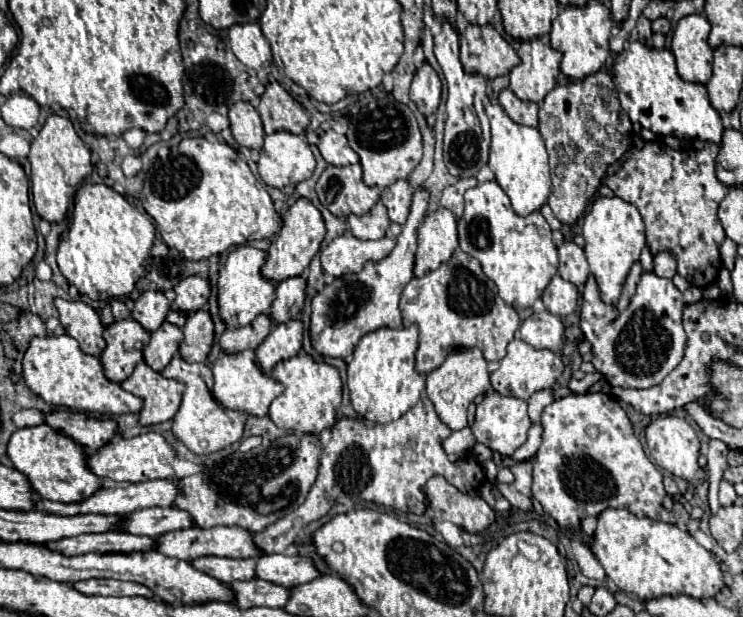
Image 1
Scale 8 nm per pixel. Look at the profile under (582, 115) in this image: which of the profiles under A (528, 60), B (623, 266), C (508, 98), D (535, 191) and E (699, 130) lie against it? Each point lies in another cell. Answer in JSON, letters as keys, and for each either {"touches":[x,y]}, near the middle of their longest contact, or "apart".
{"A":{"touches":[545,95]},"B":{"touches":[588,206]},"C":{"touches":[538,114]},"D":{"touches":[548,161]},"E":{"touches":[618,99]}}

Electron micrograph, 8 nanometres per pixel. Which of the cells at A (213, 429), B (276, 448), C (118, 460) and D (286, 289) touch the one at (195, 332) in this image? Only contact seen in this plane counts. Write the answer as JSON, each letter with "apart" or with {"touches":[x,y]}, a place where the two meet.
{"A":{"touches":[191,361]},"B":"apart","C":"apart","D":"apart"}

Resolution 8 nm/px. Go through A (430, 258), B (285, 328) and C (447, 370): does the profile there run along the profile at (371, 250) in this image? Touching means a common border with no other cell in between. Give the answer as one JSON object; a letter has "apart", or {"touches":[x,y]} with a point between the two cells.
{"A":"apart","B":"apart","C":"apart"}

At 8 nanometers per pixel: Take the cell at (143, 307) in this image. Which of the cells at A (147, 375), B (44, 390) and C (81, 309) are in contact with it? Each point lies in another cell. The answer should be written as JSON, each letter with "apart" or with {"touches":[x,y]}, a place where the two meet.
{"A":"apart","B":"apart","C":"apart"}

